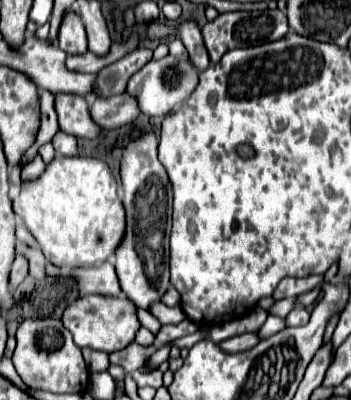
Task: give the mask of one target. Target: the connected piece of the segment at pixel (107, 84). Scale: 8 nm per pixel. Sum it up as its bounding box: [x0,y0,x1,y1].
[98,47,152,97]

